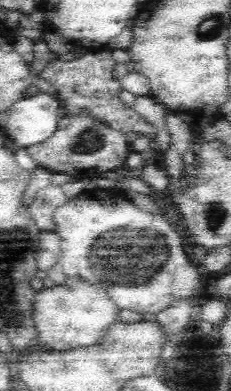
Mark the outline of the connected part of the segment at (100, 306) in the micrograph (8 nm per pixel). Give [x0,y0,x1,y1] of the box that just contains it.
[35,276,122,350]

